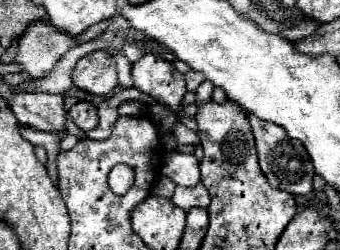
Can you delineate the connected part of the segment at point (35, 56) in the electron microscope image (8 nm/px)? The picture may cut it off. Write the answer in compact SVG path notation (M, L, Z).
M35 22L19 40L17 64L23 64L25 72L33 78L45 78L73 44L77 44L77 40L59 32L51 22Z

